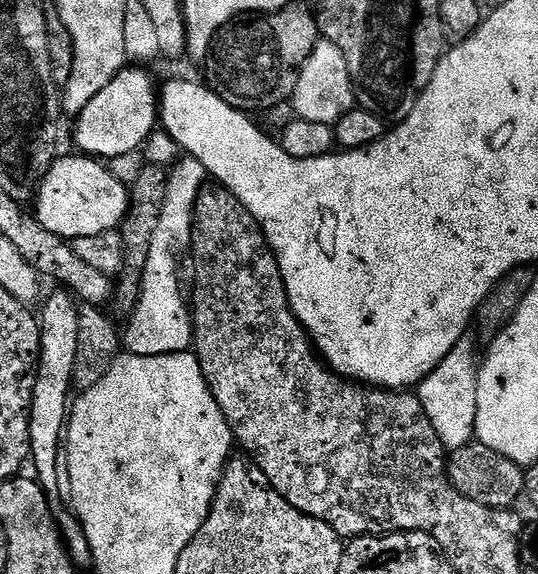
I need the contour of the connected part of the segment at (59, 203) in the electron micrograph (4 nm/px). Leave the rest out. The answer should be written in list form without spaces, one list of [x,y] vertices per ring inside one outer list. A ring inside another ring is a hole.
[[[62,155],[54,160],[35,197],[37,221],[47,226],[51,234],[59,234],[70,242],[120,229],[129,210],[131,195],[130,189],[121,184],[100,159],[76,155]]]

